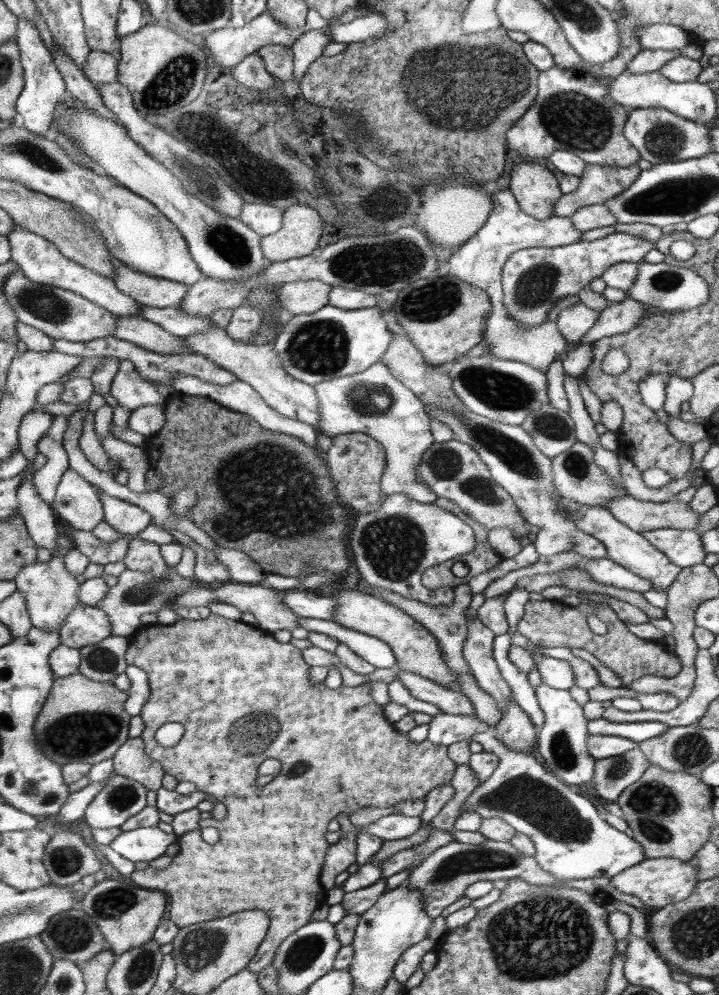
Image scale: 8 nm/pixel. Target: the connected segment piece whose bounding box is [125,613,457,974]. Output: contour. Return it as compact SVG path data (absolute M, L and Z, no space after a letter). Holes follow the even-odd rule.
M210 613L202 620L180 619L169 625L163 625L158 622L153 625L141 625L130 637L125 661L129 665L136 665L138 668L145 670L146 676L148 676L148 684L151 690L150 700L146 701L139 714L145 726L143 733L139 736L139 740L144 741L145 753L152 760L159 762L166 774L171 774L178 782L184 780L186 782L193 782L197 790L205 792L215 802L222 802L227 808L227 815L221 821L214 818L200 819L200 828L185 832L182 836L179 836L177 839L178 854L170 858L171 862L167 865L167 868L156 870L149 866L143 870L135 869L128 880L132 880L136 884L136 887L154 890L164 894L168 902L166 918L174 922L179 929L182 929L184 926L191 926L218 918L222 919L223 917L238 913L240 910L262 910L270 918L268 933L264 937L264 941L260 944L256 955L250 960L247 966L250 972L256 974L262 969L265 969L266 966L271 965L274 957L276 957L276 951L278 951L280 944L290 934L296 932L302 926L308 925L313 919L314 912L325 902L327 892L320 883L320 875L324 866L325 854L329 848L326 833L330 821L337 818L343 812L351 815L364 806L388 808L395 806L395 804L403 800L425 798L437 786L450 784L455 773L455 768L457 767L457 764L452 762L447 755L447 746L412 742L407 737L407 733L400 732L388 721L384 716L384 706L378 704L370 696L369 687L372 684L367 682L356 686L356 688L343 685L337 689L312 690L306 688L304 680L305 664L301 650L293 644L278 642L270 632L244 624L242 621L235 621ZM166 722L180 722L186 728L184 738L179 740L176 746L171 746L170 748L164 748L155 739L156 730L162 724L166 724ZM266 759L279 760L282 770L275 775L271 782L268 782L263 787L257 787L255 782L256 777L259 775L259 766ZM208 826L218 829L219 841L215 844L206 843L201 837L200 830L202 828L208 828Z

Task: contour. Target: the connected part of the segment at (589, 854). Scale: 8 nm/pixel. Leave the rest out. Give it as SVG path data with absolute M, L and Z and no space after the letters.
M491 729L483 733L475 734L473 738L475 741L477 740L483 748L484 752L492 752L492 754L496 754L499 758L499 764L494 772L482 783L479 784L473 791L470 796L463 802L461 812L465 813L466 811L472 811L473 813L478 813L480 817L485 818L502 818L505 820L514 830L517 830L518 833L526 834L527 837L530 837L530 840L534 842L535 846L535 856L534 858L537 860L537 863L544 869L546 872L554 875L556 880L566 881L566 880L582 880L582 878L610 878L616 877L617 874L620 874L623 870L642 862L646 856L644 854L642 845L634 840L630 834L626 834L610 824L606 823L606 821L598 815L598 811L594 804L588 798L584 798L584 796L580 796L580 794L576 794L576 792L572 792L572 790L568 790L570 788L569 784L562 782L559 778L556 778L550 771L544 769L542 763L536 761L532 755L524 754L521 752L514 752L513 750L508 750L503 742L496 738L495 732Z

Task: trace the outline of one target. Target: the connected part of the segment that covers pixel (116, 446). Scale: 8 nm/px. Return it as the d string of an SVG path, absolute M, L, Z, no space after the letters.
M106 435L100 443L110 461L128 472L127 487L136 494L147 491L146 472L151 469L147 450L120 441L114 435Z

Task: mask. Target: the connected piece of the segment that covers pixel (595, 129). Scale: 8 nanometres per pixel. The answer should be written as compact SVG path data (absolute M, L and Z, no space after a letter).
M554 66L539 72L535 102L507 130L505 145L507 152L516 152L523 160L542 161L556 150L566 150L582 158L586 164L626 168L641 159L637 148L629 144L623 133L627 115L628 109L609 97L607 88L600 84L598 77L588 71L570 71Z

